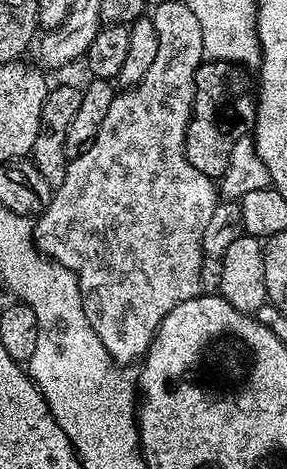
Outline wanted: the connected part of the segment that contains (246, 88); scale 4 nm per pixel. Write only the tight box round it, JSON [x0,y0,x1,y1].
[184,61,256,180]

